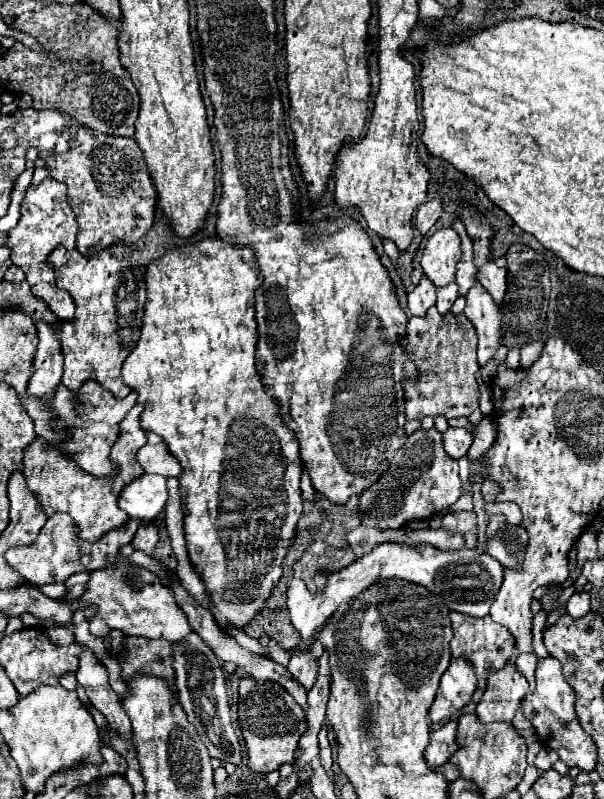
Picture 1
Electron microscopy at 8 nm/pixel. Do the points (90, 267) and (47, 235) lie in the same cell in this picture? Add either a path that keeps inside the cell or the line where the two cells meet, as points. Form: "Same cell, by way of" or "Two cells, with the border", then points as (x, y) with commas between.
Two cells, with the border (75, 304), (75, 301), (68, 295), (68, 292), (57, 286), (55, 267), (48, 259), (51, 252), (57, 246), (64, 246), (67, 250), (76, 249)

